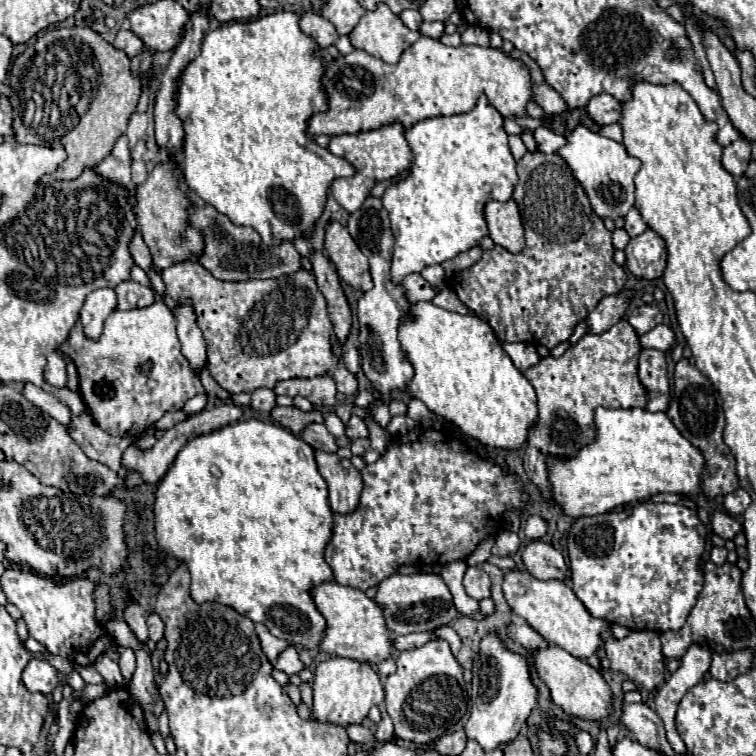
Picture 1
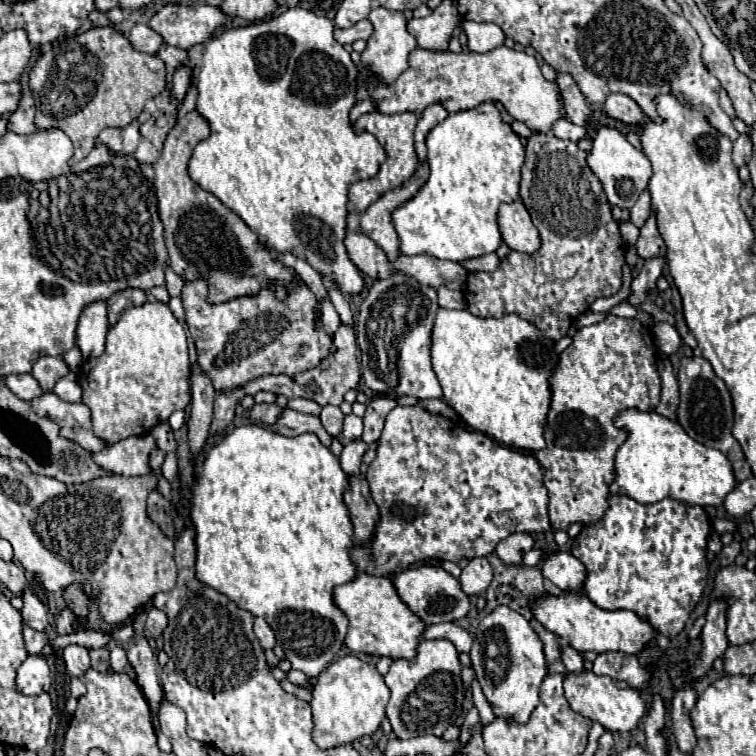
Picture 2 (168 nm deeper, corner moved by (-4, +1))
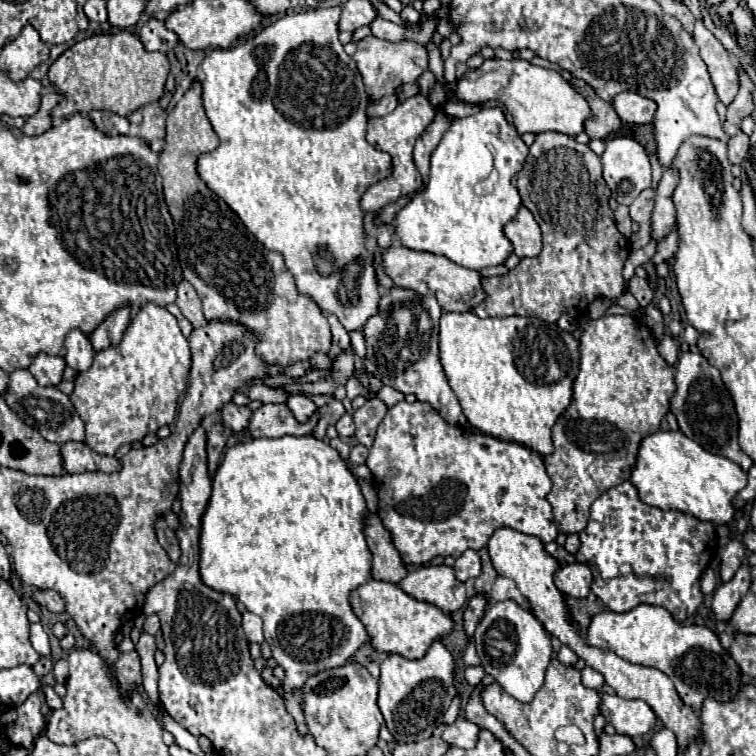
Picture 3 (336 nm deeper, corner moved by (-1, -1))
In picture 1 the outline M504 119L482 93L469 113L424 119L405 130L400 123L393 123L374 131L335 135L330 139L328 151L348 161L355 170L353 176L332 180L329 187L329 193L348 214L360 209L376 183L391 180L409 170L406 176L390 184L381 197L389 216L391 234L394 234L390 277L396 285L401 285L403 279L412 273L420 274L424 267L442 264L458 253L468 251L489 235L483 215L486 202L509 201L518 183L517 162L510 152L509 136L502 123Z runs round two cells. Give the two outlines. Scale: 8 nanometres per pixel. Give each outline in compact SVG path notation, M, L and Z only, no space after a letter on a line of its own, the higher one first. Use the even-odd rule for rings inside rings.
M482 93L469 113L432 117L405 129L404 137L413 153L409 173L390 184L381 197L389 216L391 234L394 234L390 277L396 285L401 285L403 279L412 273L420 274L424 267L442 264L458 253L468 251L489 235L483 215L486 202L509 201L518 183L517 162L510 152L509 136L502 123L504 119Z
M393 123L365 133L332 136L328 143L328 151L348 161L355 170L353 176L332 180L329 187L329 193L348 214L355 213L360 209L376 183L391 180L403 171L409 170L413 153L406 142L404 132L404 127L400 123Z

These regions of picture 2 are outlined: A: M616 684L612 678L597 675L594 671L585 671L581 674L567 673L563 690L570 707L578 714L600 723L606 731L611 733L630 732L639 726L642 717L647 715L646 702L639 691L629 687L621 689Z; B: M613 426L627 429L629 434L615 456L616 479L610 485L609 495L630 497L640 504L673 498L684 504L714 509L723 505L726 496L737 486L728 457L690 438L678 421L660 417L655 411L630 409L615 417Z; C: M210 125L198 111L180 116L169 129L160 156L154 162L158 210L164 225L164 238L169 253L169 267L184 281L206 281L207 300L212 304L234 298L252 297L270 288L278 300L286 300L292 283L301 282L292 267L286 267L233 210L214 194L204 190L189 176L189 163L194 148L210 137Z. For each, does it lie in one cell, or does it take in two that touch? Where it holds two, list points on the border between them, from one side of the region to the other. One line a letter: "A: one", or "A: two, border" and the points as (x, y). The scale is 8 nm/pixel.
A: one
B: one
C: one

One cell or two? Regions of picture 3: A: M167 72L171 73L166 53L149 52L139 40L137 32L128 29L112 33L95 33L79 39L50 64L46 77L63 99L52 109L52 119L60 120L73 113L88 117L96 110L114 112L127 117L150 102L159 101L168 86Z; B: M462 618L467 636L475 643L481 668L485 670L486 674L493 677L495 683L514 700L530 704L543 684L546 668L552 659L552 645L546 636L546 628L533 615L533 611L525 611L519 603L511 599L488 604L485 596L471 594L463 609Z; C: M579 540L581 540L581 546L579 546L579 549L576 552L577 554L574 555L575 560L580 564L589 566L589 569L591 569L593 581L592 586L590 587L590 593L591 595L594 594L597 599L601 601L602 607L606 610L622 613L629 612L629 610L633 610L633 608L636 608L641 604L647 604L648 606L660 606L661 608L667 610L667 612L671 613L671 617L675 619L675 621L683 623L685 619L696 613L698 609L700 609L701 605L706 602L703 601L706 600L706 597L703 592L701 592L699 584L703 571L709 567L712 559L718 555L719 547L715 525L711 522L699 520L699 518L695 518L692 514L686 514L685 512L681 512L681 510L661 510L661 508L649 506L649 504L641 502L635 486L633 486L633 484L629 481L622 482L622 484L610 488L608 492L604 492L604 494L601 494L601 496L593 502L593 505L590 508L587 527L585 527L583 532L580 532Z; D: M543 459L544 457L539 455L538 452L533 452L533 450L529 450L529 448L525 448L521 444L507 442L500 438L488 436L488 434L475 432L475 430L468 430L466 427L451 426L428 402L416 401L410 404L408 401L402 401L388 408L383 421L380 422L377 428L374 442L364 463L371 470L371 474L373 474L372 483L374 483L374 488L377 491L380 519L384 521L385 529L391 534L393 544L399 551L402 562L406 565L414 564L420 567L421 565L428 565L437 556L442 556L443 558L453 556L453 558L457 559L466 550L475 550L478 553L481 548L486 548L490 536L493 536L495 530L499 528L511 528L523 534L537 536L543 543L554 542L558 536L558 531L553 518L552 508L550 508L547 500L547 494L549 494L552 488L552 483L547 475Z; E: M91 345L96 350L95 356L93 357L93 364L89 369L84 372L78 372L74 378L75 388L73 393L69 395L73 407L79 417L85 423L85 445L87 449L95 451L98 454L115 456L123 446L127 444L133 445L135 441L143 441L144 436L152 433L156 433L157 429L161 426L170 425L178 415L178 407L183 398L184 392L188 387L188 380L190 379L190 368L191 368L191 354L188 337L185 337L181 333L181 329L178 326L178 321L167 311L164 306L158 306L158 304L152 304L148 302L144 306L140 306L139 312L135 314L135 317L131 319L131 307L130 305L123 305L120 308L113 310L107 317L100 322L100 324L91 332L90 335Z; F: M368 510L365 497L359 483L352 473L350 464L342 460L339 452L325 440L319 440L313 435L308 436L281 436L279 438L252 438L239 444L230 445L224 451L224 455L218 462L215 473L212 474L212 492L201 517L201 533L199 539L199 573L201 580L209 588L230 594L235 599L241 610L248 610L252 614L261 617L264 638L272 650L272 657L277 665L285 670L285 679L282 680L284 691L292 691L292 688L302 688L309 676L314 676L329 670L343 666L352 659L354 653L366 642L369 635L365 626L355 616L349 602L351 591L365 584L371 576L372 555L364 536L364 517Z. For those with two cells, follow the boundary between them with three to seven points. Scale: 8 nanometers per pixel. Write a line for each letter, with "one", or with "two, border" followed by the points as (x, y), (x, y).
A: one
B: two, border (489, 604), (476, 624), (471, 638)
C: one
D: one
E: two, border (132, 319), (124, 328), (122, 336), (117, 343), (96, 352)
F: one

